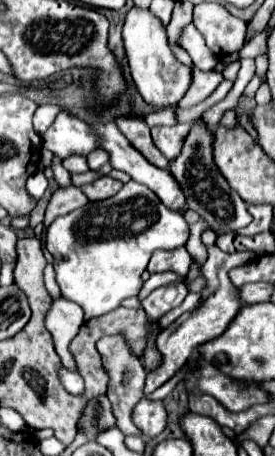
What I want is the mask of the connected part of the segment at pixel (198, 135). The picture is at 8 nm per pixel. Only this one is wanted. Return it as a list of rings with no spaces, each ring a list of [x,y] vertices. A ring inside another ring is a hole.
[[[193,125],[191,133],[185,139],[181,155],[169,165],[171,175],[179,179],[179,185],[187,197],[187,207],[203,213],[203,219],[209,223],[209,227],[219,235],[219,227],[223,233],[223,227],[233,227],[233,233],[247,227],[251,223],[251,213],[247,211],[245,201],[227,185],[227,181],[221,177],[219,169],[215,169],[213,157],[211,157],[211,133],[203,125]]]

